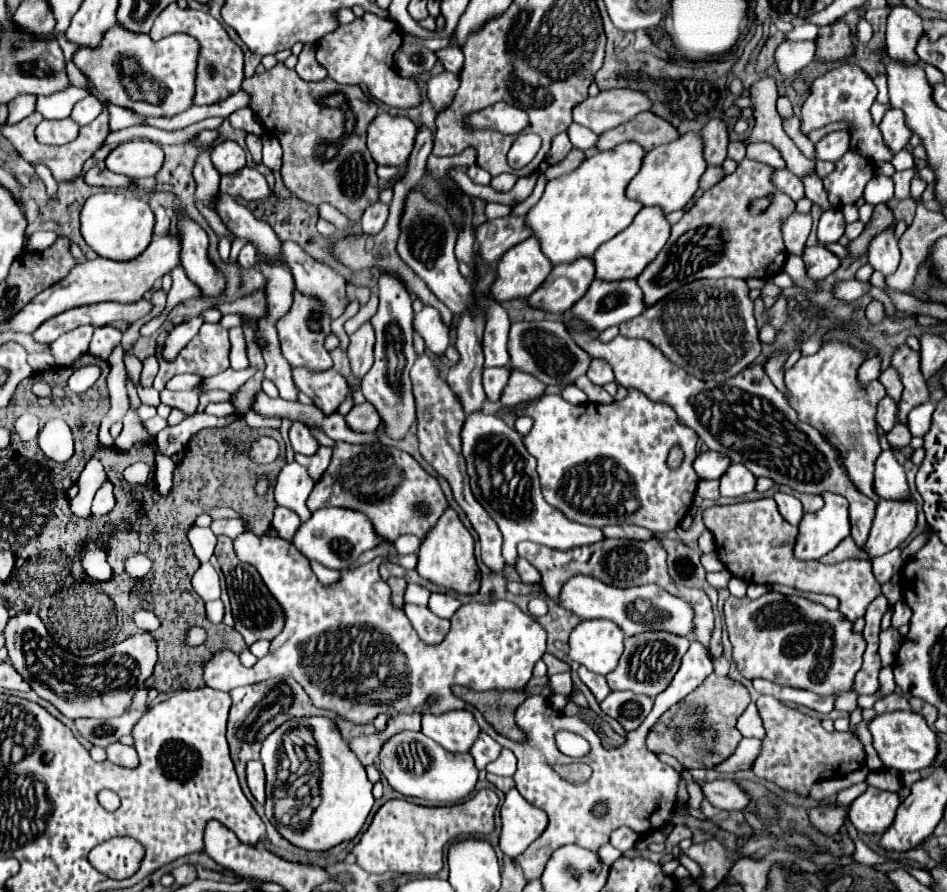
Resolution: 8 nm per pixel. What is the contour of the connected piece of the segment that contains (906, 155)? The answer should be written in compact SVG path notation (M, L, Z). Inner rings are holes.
M906 148L896 153L891 160L891 163L896 171L904 171L905 169L910 169L915 166L914 157Z

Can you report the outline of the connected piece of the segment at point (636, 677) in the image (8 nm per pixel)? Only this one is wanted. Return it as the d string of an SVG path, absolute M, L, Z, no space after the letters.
M640 633L636 637L626 637L620 663L612 673L606 675L606 681L612 691L634 691L656 697L674 679L688 645L690 641L686 637L672 637L672 633Z

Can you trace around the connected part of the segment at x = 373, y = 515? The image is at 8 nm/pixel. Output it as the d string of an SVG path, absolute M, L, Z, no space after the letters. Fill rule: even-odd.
M336 443L332 463L326 469L324 477L314 485L306 507L310 511L322 507L346 507L360 509L374 521L376 531L388 541L394 543L402 533L414 533L416 537L424 537L428 529L438 521L442 511L448 507L446 497L440 489L440 483L428 475L416 459L396 447L384 447L380 443L372 445L350 445ZM418 505L428 505L434 513L420 513Z

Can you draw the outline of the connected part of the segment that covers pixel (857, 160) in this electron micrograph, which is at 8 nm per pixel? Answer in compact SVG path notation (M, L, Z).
M848 149L834 165L836 169L824 177L824 189L830 203L840 209L862 197L866 183L874 177L874 163Z

